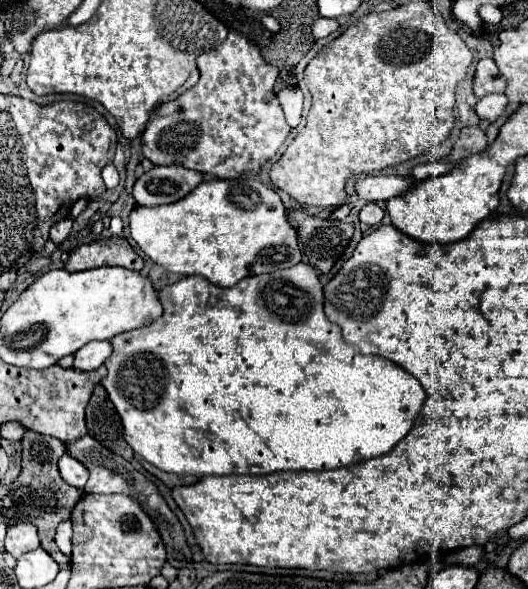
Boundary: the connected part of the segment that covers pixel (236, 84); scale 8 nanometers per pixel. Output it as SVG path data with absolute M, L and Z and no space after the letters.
M235 31L229 33L223 45L199 55L197 65L201 71L199 83L151 113L147 129L141 135L143 155L155 165L181 165L185 169L199 171L205 177L237 179L247 171L259 173L291 131L273 91L279 71L261 57L259 47Z

